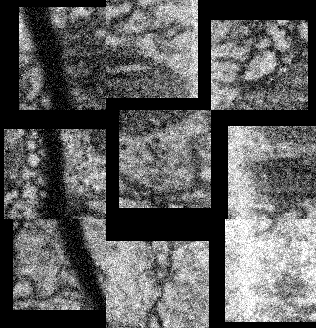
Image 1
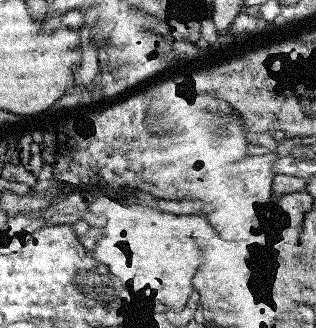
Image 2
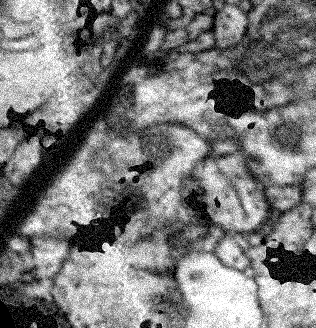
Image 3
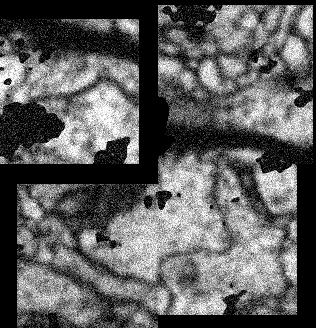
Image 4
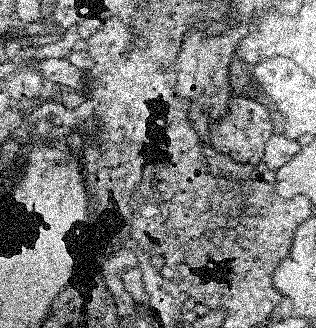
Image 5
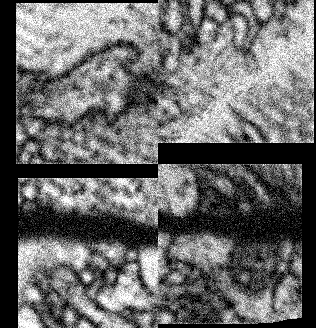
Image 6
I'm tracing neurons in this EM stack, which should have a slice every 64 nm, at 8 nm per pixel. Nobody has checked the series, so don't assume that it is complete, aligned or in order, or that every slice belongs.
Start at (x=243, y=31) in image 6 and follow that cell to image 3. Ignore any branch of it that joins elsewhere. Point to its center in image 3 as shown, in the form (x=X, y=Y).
(x=205, y=42)

